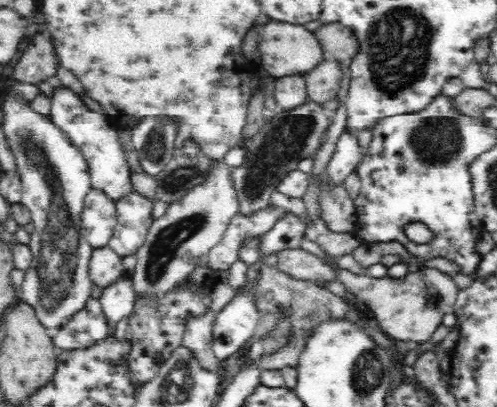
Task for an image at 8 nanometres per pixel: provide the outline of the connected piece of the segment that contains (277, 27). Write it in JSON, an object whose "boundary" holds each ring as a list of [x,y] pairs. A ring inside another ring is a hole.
{"boundary":[[[271,21],[263,28],[259,50],[263,60],[261,68],[269,74],[269,78],[303,75],[324,61],[325,52],[314,31],[306,30],[303,24],[279,21]]]}

